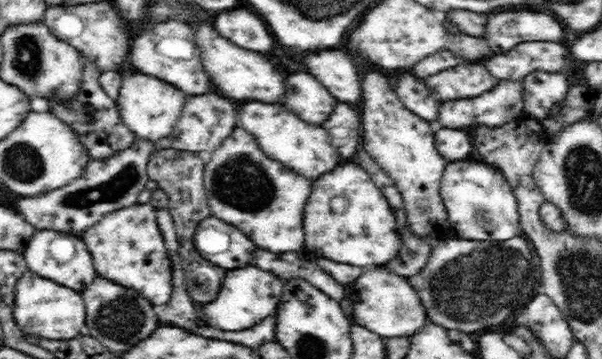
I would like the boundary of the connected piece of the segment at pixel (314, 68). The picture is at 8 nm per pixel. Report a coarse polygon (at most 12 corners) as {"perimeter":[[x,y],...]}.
{"perimeter":[[346,51],[308,53],[308,73],[337,100],[362,106],[358,71]]}

